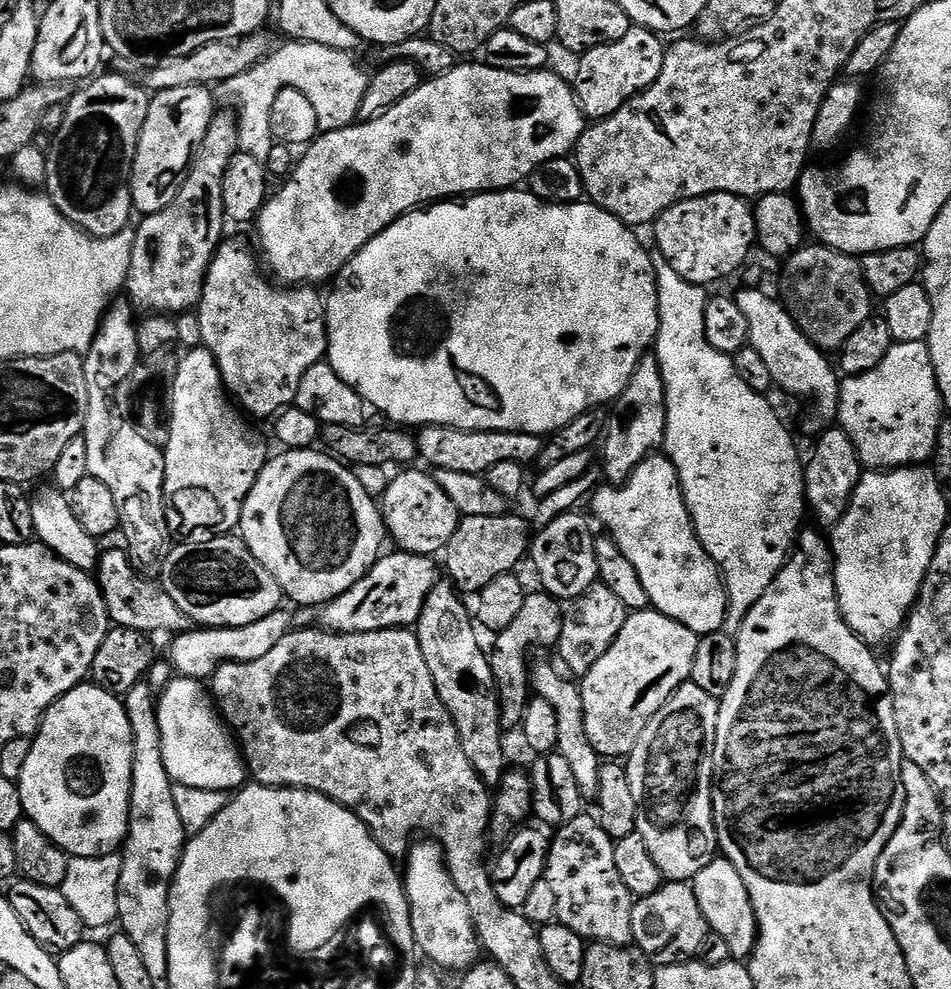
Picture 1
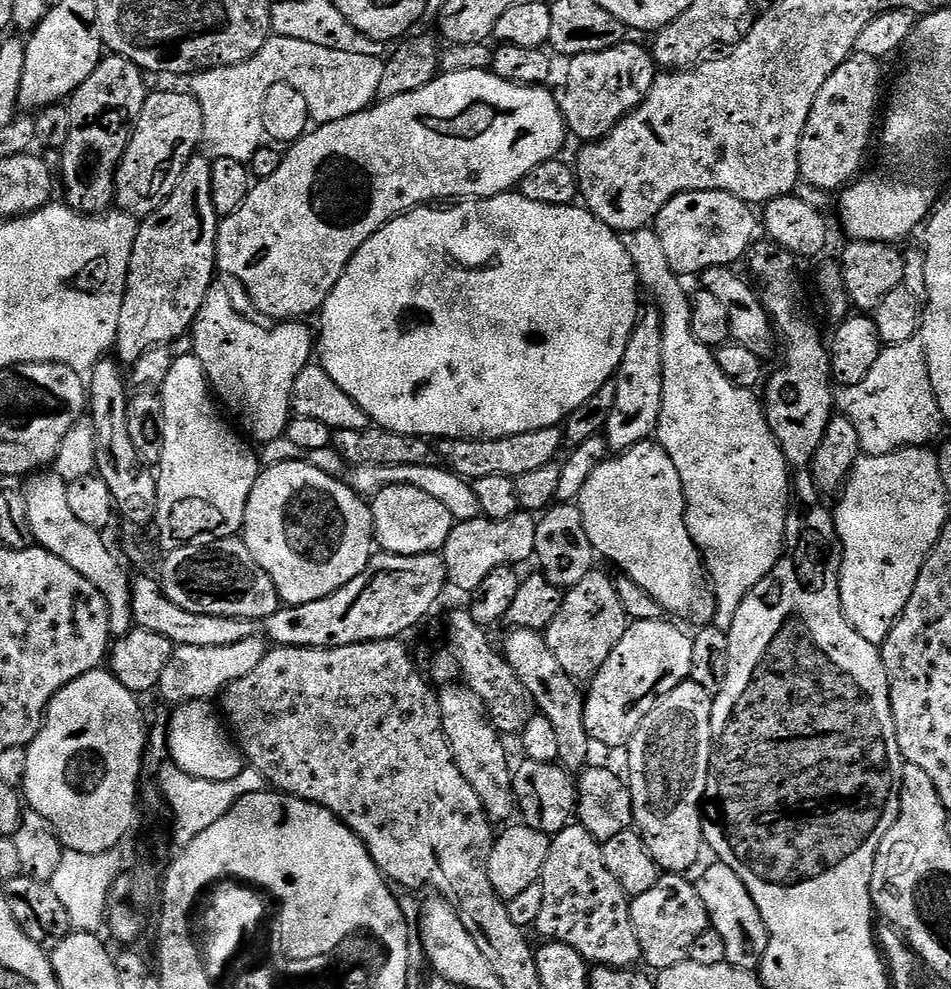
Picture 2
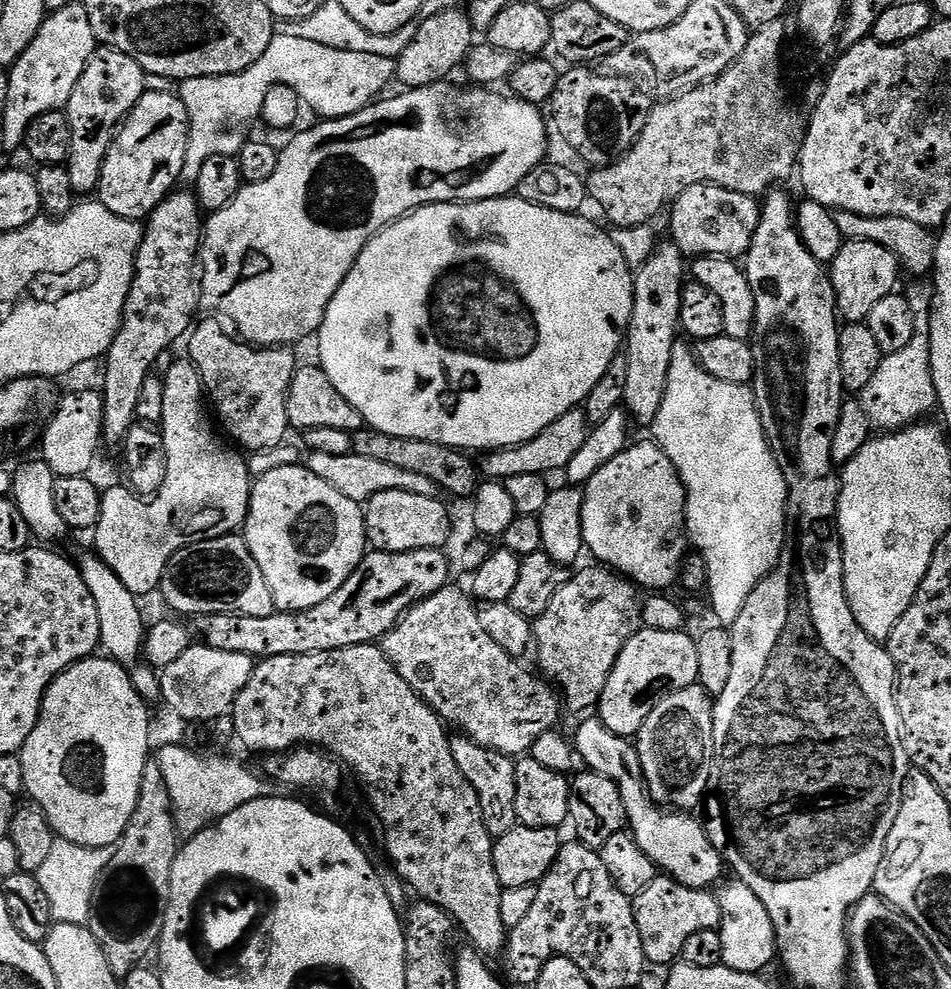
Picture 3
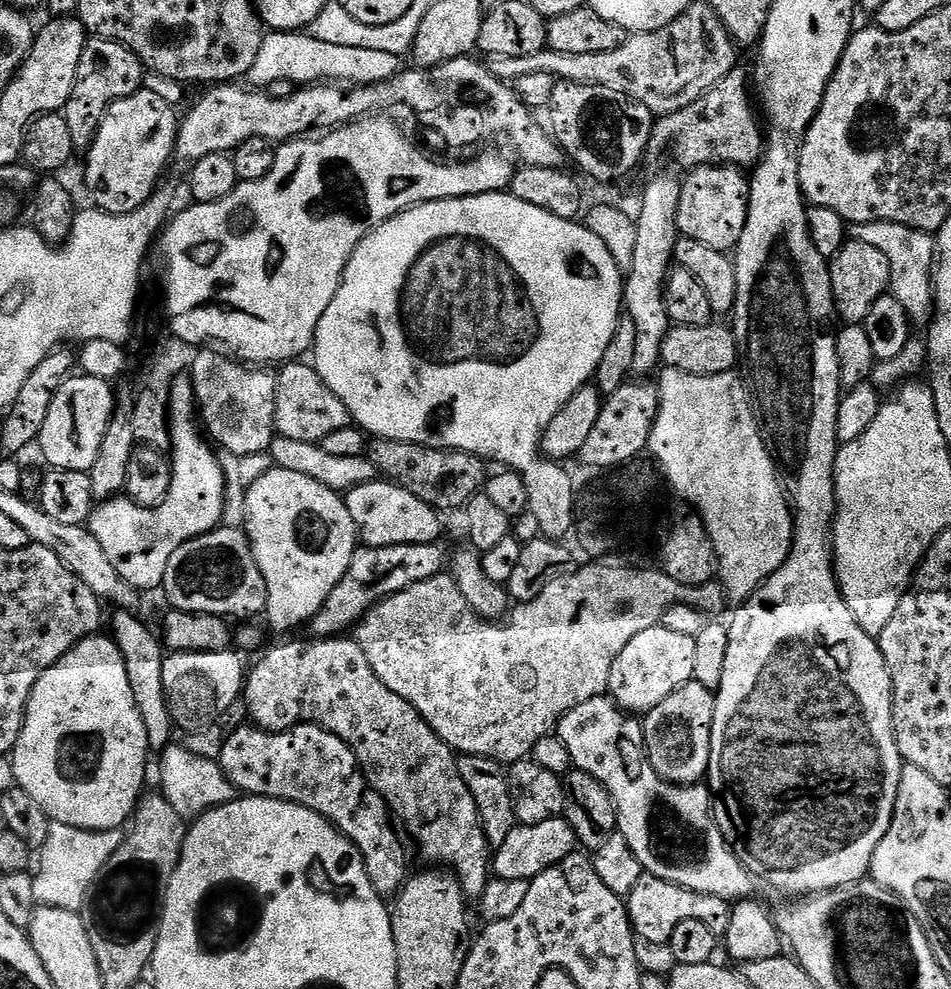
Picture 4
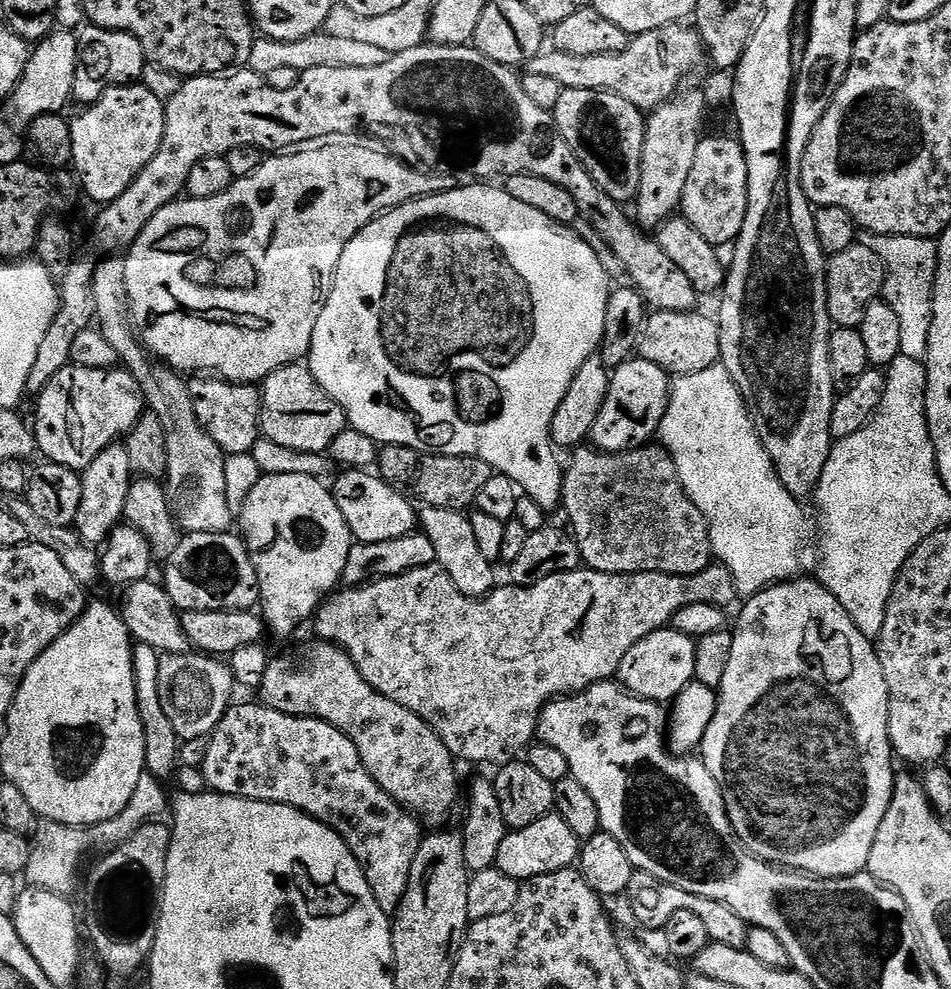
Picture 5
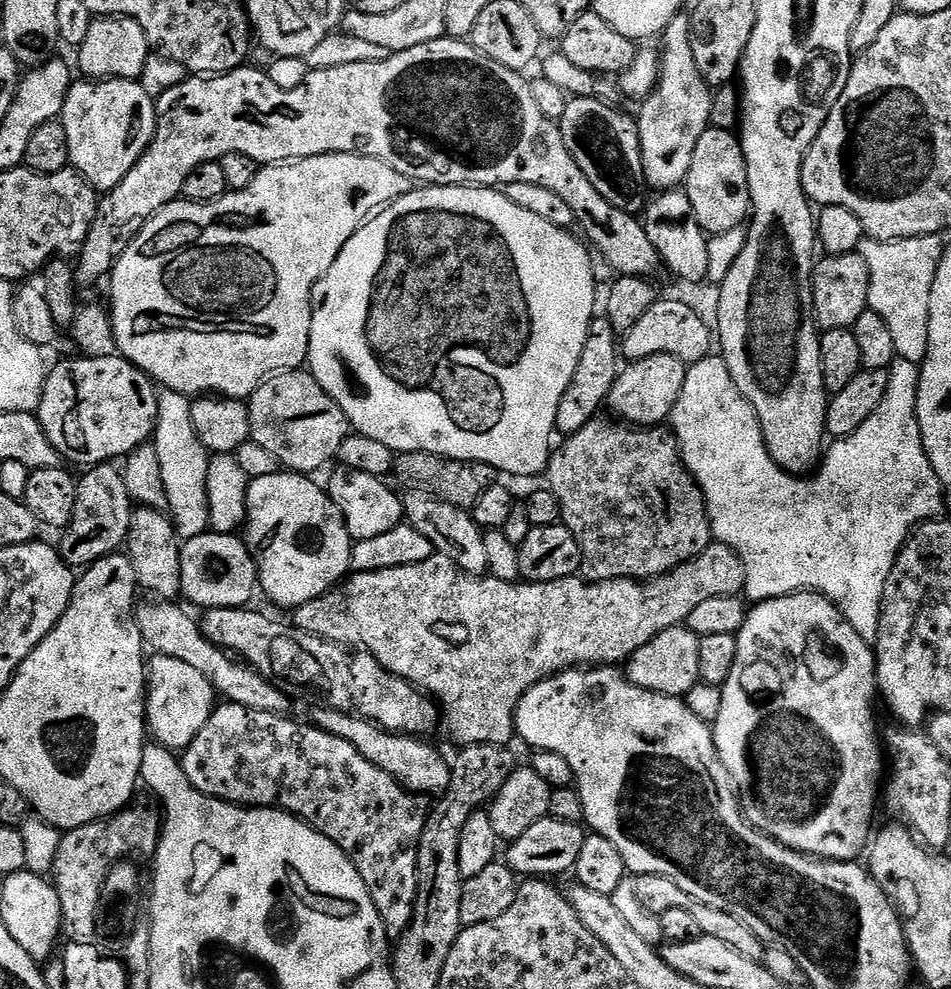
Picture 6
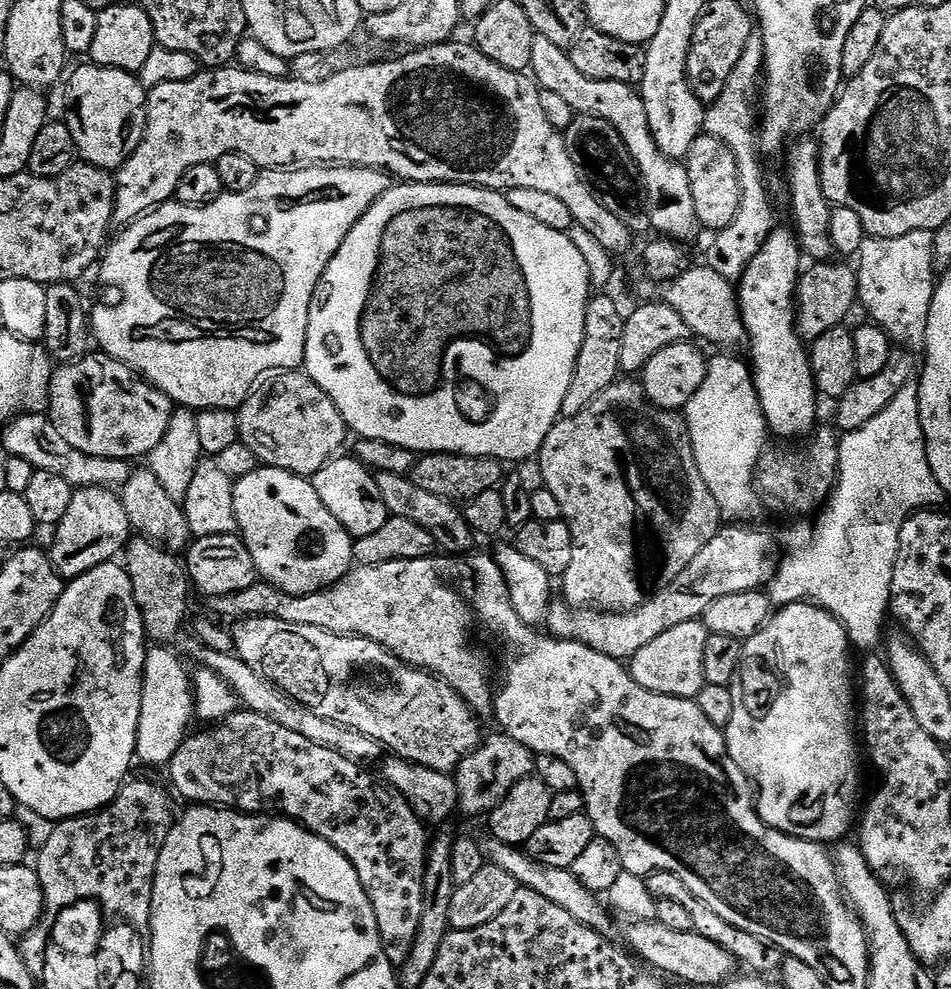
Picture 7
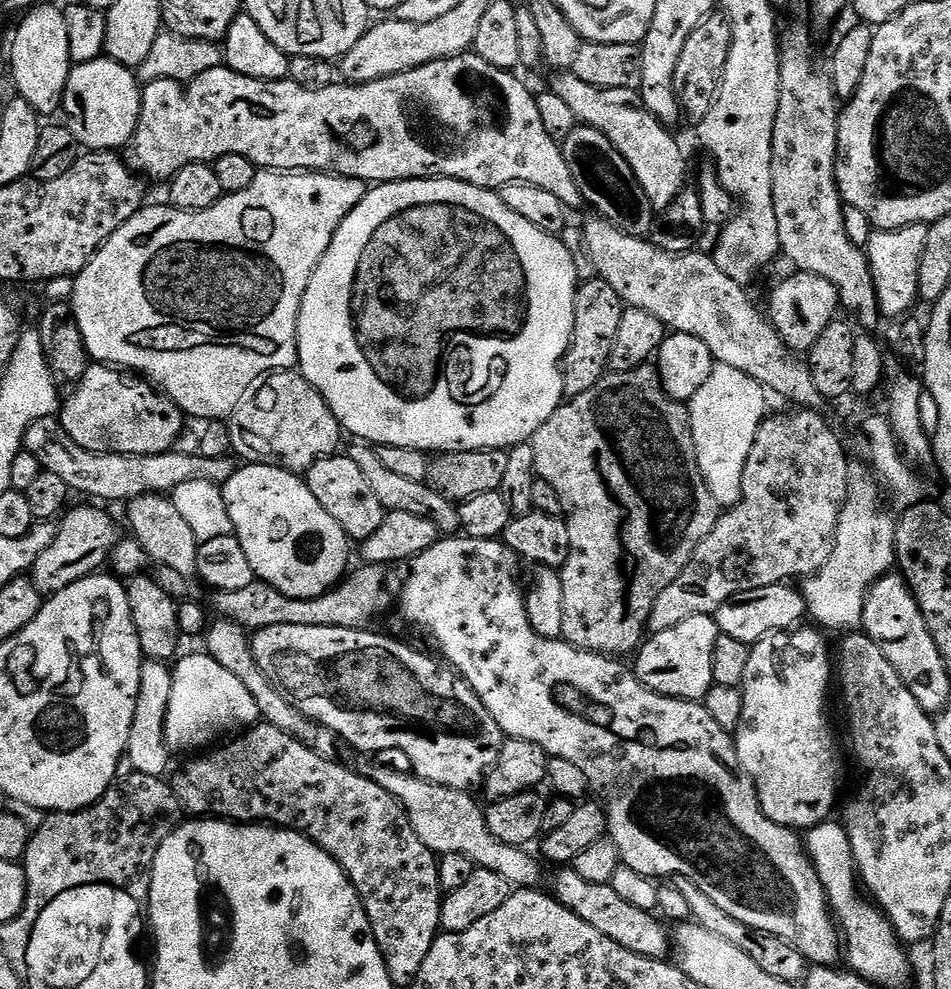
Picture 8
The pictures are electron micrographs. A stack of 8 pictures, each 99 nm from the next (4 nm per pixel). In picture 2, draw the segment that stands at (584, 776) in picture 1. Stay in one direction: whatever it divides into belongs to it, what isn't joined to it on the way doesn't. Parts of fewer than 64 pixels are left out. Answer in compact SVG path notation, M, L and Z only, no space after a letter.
M513 627L512 633L502 644L502 655L514 674L526 686L533 705L554 725L558 737L558 761L569 770L580 770L589 763L588 755L594 749L594 741L586 730L585 693L581 685L562 667L560 653L548 645L543 631L534 628Z

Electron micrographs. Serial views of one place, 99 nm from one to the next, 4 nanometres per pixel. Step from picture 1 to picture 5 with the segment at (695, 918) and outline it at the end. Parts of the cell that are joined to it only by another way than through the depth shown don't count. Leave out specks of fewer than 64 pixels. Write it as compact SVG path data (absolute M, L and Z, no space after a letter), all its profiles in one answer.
M633 871L626 899L630 910L634 910L634 918L638 918L638 922L644 928L662 930L666 922L670 922L670 918L678 914L678 910L691 910L698 918L702 918L706 930L710 930L710 941L735 948L744 948L747 945L749 925L745 924L738 914L734 914L730 906L722 902L714 902L710 898L702 898L698 894L690 894L678 886L662 882L645 872Z

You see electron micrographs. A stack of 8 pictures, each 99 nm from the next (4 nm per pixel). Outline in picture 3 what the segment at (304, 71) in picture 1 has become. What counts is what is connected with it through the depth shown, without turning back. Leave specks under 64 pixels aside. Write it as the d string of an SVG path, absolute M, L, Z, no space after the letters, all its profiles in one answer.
M275 35L266 54L246 70L225 76L190 78L178 84L178 95L188 111L188 145L186 158L180 171L185 185L195 185L202 162L215 156L240 155L246 139L248 124L261 119L262 102L266 90L275 84L302 87L302 100L312 104L317 117L337 120L339 116L352 116L361 112L381 95L388 83L396 80L396 61L378 54L354 54L350 50L334 50L334 46L321 46L306 38Z

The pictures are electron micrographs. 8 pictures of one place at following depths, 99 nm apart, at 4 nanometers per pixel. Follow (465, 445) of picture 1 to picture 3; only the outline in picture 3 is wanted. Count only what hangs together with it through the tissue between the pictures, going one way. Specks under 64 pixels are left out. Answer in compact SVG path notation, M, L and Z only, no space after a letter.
M583 407L571 408L562 418L554 418L542 434L530 438L512 448L494 448L479 457L478 472L481 477L501 482L516 477L517 474L538 474L544 476L548 472L563 473L567 469L570 458L578 454L582 442L586 442L589 430L588 413Z

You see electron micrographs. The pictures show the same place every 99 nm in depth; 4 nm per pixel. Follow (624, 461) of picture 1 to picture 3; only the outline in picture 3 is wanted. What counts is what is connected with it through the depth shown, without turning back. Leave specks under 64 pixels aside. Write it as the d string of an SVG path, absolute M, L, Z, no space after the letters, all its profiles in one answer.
M668 238L661 239L656 249L648 255L648 261L634 272L634 310L622 345L626 362L626 394L622 407L631 423L644 430L651 429L658 418L658 410L662 410L662 398L670 378L670 362L674 346L678 343L685 280L686 257Z

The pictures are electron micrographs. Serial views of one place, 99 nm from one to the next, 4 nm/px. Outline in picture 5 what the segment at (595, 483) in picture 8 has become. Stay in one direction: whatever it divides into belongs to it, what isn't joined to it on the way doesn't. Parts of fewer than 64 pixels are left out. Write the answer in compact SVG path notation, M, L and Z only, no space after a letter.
M581 446L571 453L572 461L567 461L564 468L564 489L562 490L562 512L572 519L570 531L573 538L576 539L576 545L580 551L581 561L587 567L596 572L605 572L606 574L630 574L631 572L661 572L671 576L689 576L698 574L706 570L708 565L713 563L712 543L710 542L710 530L702 510L694 506L694 502L686 494L682 482L678 478L678 470L672 461L672 455L662 446L645 446L636 448L632 452L597 452L591 446Z

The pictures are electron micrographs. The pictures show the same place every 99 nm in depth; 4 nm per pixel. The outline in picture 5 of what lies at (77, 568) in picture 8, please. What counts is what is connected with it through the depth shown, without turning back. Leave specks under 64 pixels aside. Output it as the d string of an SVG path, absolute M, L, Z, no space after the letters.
M117 442L106 446L90 466L82 470L82 503L78 506L78 518L74 525L81 540L87 544L100 546L112 535L112 531L124 520L126 494L130 494L130 486L134 473L130 466L130 454L126 454L123 443Z

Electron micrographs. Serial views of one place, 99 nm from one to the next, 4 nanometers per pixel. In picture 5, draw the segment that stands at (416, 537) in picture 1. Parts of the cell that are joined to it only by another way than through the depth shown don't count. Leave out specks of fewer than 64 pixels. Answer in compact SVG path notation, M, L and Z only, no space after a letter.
M344 470L339 474L341 476L336 485L331 485L330 491L338 502L338 510L342 510L342 518L346 518L346 526L355 543L394 542L417 531L417 505L398 494L398 490L391 488L379 475L368 470Z

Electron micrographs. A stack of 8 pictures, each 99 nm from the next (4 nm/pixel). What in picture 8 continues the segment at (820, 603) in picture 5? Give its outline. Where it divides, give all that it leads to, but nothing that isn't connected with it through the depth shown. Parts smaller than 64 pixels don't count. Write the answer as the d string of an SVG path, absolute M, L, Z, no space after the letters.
M800 626L795 630L773 632L772 635L763 636L759 642L751 645L750 662L746 662L746 678L742 685L744 693L742 718L738 722L734 733L734 743L740 764L744 768L744 773L756 783L760 808L766 814L766 818L782 825L783 828L793 830L807 830L823 824L825 820L833 815L832 811L836 808L836 795L840 792L840 756L836 753L836 736L832 733L832 724L828 721L828 687L831 684L833 687L834 684L834 656L831 651L828 653L828 644L824 641L825 633L819 627L804 627Z

